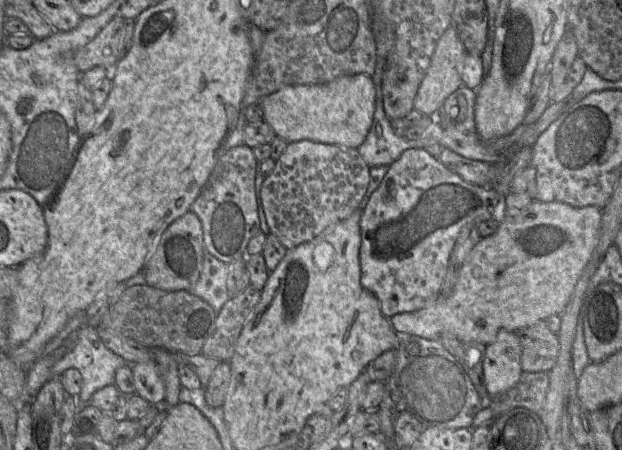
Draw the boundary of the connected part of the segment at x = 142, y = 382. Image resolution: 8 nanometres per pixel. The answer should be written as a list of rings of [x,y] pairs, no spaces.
[[[154,360],[142,363],[129,363],[136,387],[136,394],[151,405],[163,404],[165,388]]]

